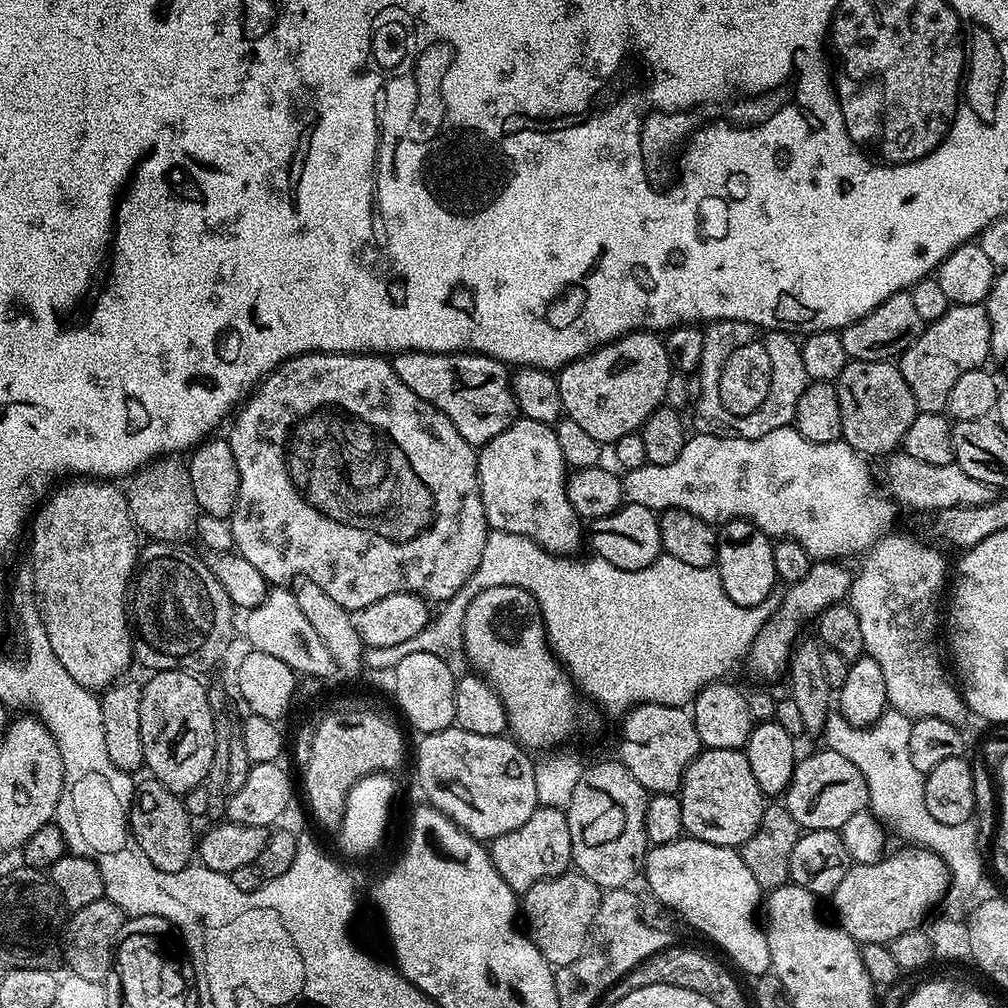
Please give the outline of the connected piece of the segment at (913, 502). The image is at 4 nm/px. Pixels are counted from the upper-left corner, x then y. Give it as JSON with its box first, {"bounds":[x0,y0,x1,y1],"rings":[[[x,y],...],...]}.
{"bounds":[886,450,998,513],"rings":[[[903,450],[889,455],[886,461],[886,492],[900,506],[905,504],[908,508],[917,508],[920,512],[930,511],[929,513],[942,508],[977,508],[989,504],[998,495],[997,489],[986,482],[978,482],[978,478],[970,478],[970,474],[966,474],[966,470],[962,470],[954,462],[946,466],[930,466],[930,462],[918,462],[918,458],[910,458]]]}

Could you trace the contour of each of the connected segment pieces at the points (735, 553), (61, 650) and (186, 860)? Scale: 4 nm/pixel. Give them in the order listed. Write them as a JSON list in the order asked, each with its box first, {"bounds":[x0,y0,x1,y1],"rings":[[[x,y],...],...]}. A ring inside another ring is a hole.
[{"bounds":[714,520,778,608],"rings":[[[730,520],[719,529],[718,535],[720,549],[714,567],[720,573],[726,594],[730,594],[730,602],[747,608],[765,603],[772,587],[778,584],[772,553],[773,541],[749,520]]]},{"bounds":[30,478,138,690],"rings":[[[100,478],[65,479],[35,509],[30,520],[32,591],[36,597],[36,608],[40,611],[42,626],[46,626],[46,634],[50,638],[54,654],[58,654],[58,662],[66,666],[66,670],[77,682],[82,682],[82,686],[93,690],[109,688],[134,664],[134,636],[130,631],[126,597],[136,571],[138,529],[132,523],[125,493],[121,489],[119,492],[112,484],[115,483],[105,482]]]},{"bounds":[128,778,198,872],"rings":[[[151,778],[137,783],[132,797],[132,806],[128,809],[128,823],[146,858],[163,872],[180,872],[193,863],[198,840],[192,837],[193,817],[188,815],[183,799],[171,792],[162,782]]]}]

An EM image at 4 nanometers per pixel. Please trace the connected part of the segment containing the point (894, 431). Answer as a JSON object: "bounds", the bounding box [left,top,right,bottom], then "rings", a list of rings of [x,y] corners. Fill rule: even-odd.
{"bounds":[834,360,918,458],"rings":[[[849,360],[834,383],[838,394],[839,410],[842,413],[841,439],[866,458],[880,455],[883,457],[893,453],[903,443],[906,431],[914,422],[918,411],[914,402],[914,394],[911,393],[910,386],[903,378],[899,365],[893,361],[880,360],[868,363],[861,360]]]}

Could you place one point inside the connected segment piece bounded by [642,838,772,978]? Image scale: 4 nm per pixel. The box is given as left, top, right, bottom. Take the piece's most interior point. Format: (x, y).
(710, 887)

